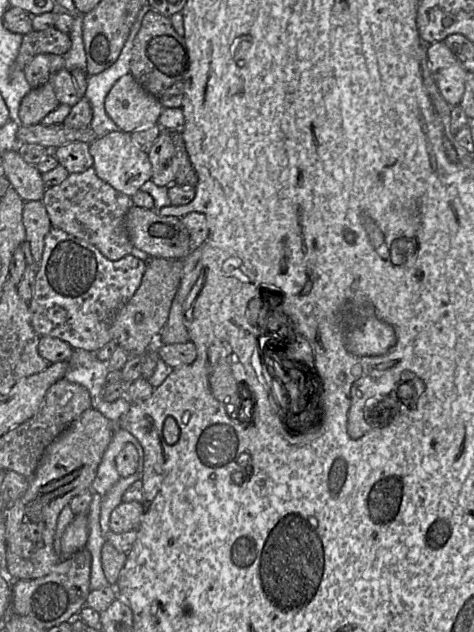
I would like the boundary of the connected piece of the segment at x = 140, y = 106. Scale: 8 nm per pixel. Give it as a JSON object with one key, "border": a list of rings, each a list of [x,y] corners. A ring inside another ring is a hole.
{"border":[[[131,74],[119,78],[105,98],[105,111],[126,133],[157,124],[163,106]]]}

